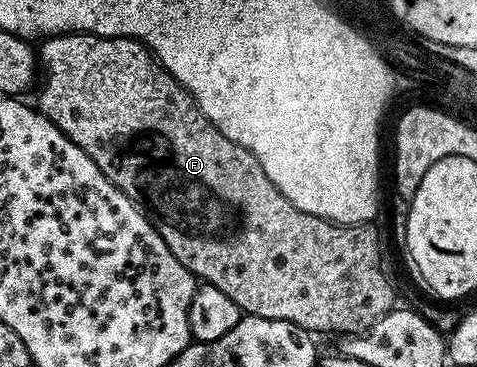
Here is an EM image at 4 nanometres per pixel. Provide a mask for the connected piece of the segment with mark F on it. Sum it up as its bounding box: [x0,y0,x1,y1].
[36,33,395,335]

